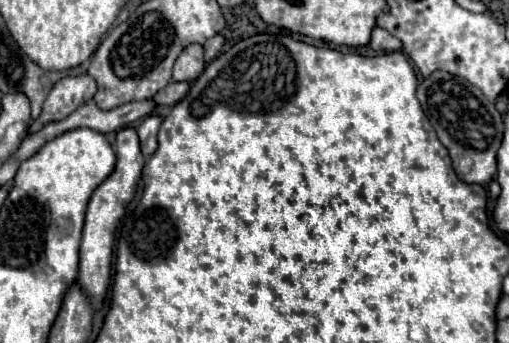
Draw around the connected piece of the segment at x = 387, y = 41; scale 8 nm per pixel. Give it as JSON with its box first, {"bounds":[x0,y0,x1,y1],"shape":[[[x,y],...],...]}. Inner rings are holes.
{"bounds":[369,27,401,51],"shape":[[[373,27],[369,47],[373,51],[399,51],[401,49],[401,41],[395,39],[391,33],[383,31],[381,27]]]}

